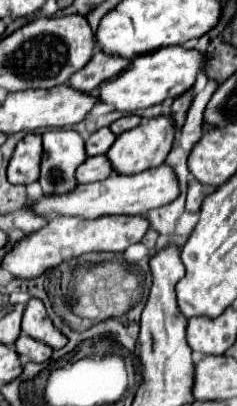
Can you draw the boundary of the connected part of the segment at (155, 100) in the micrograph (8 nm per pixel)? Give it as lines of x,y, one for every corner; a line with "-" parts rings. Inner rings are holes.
166,46
162,50
136,56
124,72
100,84
98,96
102,102
116,106
116,110
124,114
136,112
154,104
162,104
166,98
178,98
184,92
188,92
194,86
198,72
206,70
206,62
208,62
208,56
200,56
196,48

